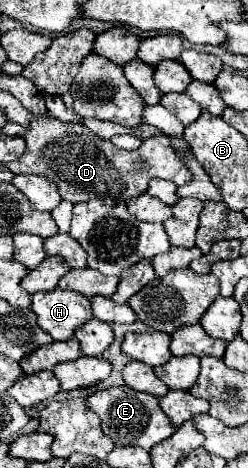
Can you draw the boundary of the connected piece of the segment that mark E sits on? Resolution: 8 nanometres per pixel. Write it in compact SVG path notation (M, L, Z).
M127 385L97 391L87 399L87 405L91 411L95 411L99 415L103 433L109 435L115 441L115 445L119 445L119 447L135 445L135 447L143 447L145 451L149 451L153 445L161 443L175 431L173 423L159 407L159 399L155 395L133 391Z

